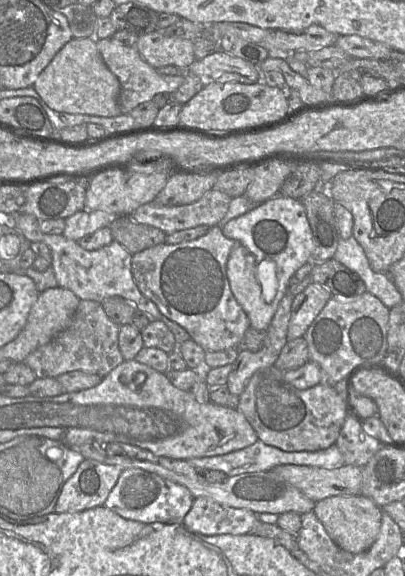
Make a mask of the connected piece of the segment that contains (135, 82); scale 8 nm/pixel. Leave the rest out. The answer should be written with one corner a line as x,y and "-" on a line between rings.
112,37
96,39
96,43
104,63
120,82
119,106
124,114
139,104
152,100
156,94
175,92
184,81
184,72
174,76
162,75
141,57
135,47
123,45

